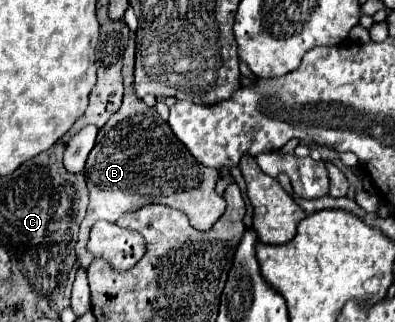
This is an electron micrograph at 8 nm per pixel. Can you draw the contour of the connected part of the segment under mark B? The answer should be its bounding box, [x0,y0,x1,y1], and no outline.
[76,34,226,266]

